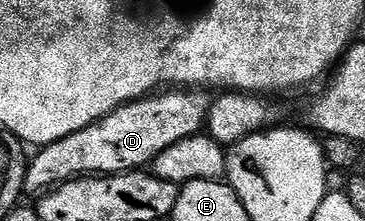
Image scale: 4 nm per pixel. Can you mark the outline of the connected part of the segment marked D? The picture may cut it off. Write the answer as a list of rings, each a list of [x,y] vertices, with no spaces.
[[[161,90],[119,106],[91,126],[67,134],[67,138],[59,138],[59,142],[44,145],[38,151],[41,153],[28,161],[25,192],[45,194],[54,186],[68,184],[86,174],[115,176],[148,169],[167,146],[175,146],[175,142],[183,142],[183,138],[202,135],[210,103],[210,93],[205,90]]]

